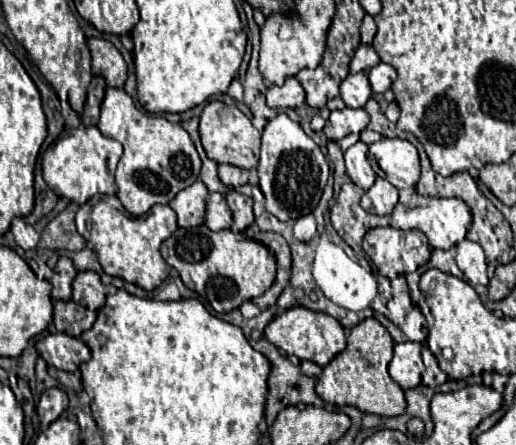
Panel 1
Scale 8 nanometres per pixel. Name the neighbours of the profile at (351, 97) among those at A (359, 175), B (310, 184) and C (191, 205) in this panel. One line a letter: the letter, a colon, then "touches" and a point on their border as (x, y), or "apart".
A: apart
B: apart
C: apart

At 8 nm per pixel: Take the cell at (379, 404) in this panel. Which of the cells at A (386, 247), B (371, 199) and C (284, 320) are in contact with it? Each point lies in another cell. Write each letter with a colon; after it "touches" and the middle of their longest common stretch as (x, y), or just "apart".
A: apart
B: apart
C: touches (340, 351)

